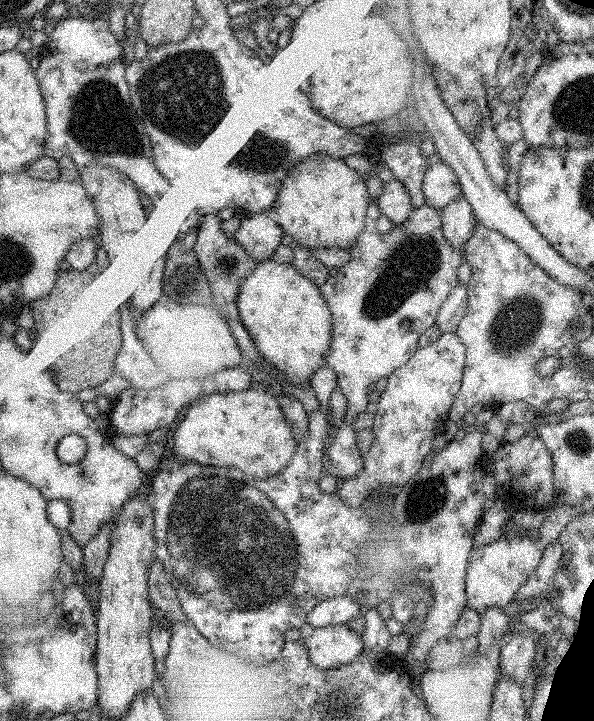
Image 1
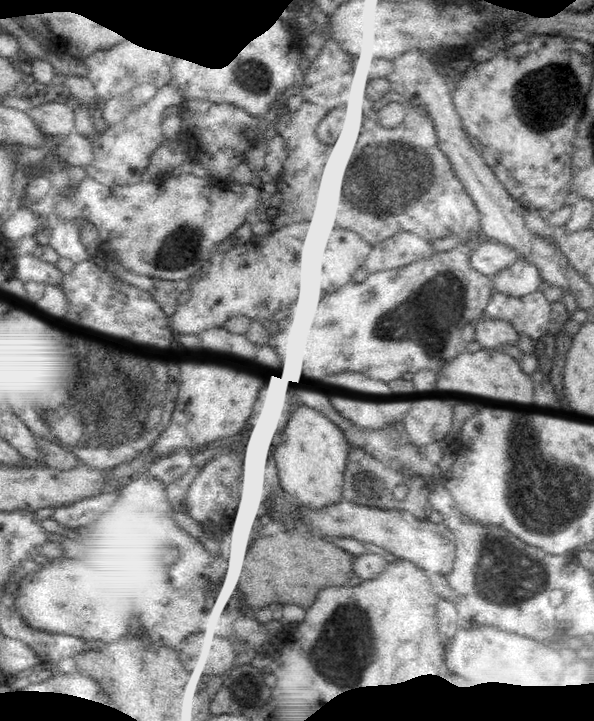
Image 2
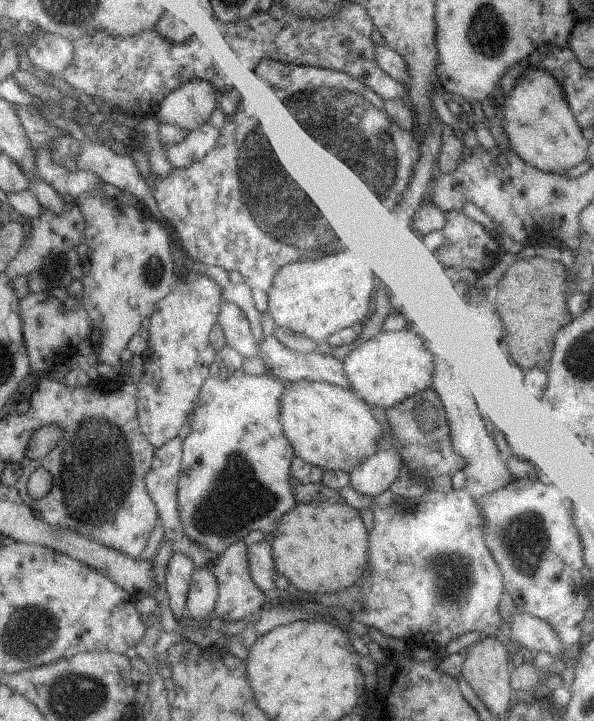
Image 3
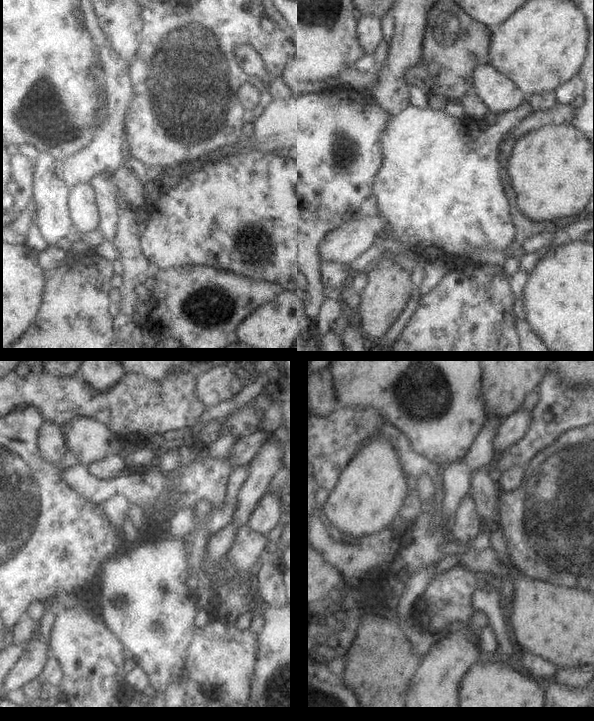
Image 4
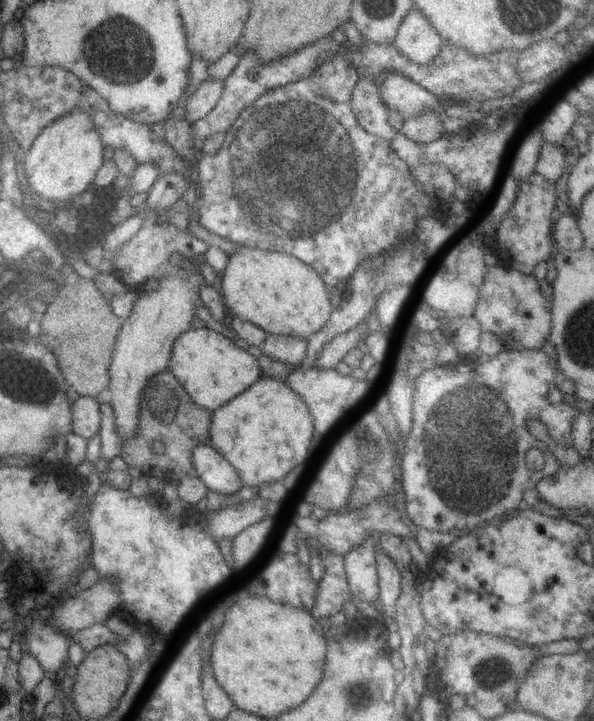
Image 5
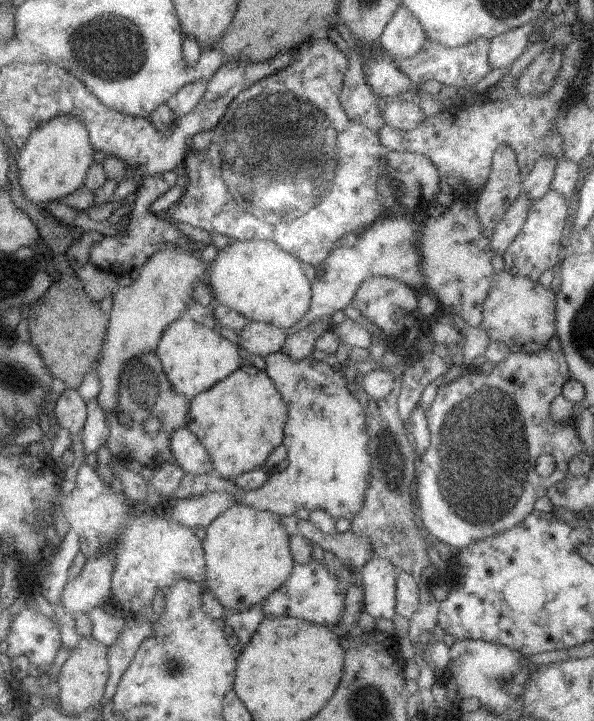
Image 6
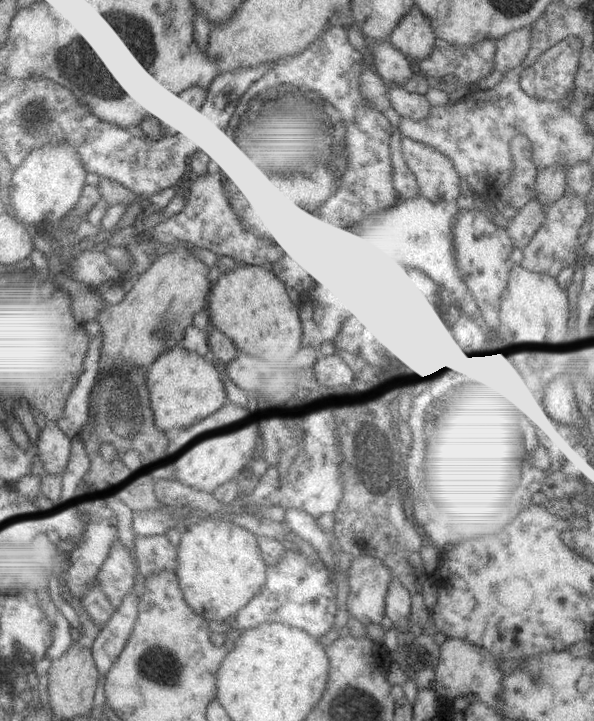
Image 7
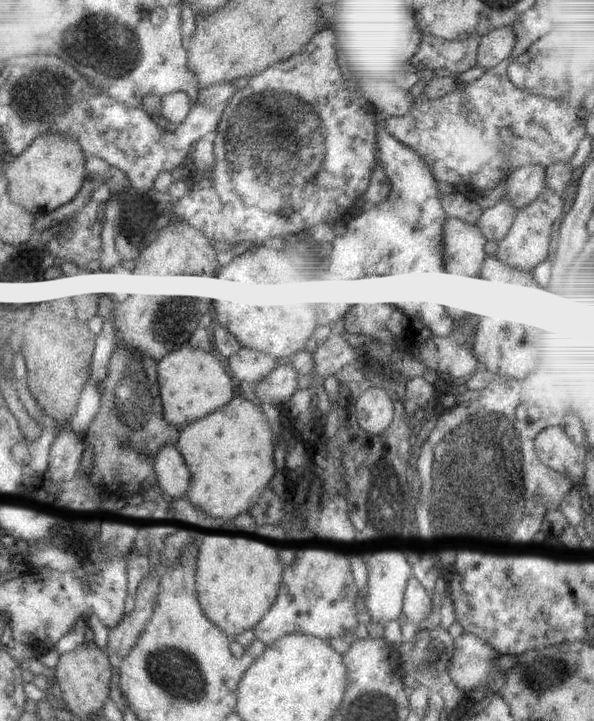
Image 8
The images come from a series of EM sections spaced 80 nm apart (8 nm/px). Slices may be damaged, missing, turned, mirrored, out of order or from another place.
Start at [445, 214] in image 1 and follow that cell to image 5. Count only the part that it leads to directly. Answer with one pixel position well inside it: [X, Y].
[389, 575]

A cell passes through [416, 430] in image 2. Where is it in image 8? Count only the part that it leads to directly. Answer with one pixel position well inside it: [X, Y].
[173, 478]

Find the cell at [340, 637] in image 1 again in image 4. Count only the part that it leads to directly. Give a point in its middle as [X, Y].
[89, 440]

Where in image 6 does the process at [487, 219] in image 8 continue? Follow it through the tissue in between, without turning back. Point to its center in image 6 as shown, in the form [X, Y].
[514, 218]

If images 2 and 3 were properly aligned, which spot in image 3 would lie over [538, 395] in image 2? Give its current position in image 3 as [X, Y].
[324, 592]

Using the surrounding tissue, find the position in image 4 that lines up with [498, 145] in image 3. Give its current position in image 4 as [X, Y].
[416, 503]

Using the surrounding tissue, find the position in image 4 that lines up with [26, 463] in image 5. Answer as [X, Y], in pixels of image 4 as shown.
[308, 83]

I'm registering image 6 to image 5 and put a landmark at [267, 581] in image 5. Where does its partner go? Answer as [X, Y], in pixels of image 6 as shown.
[290, 597]

